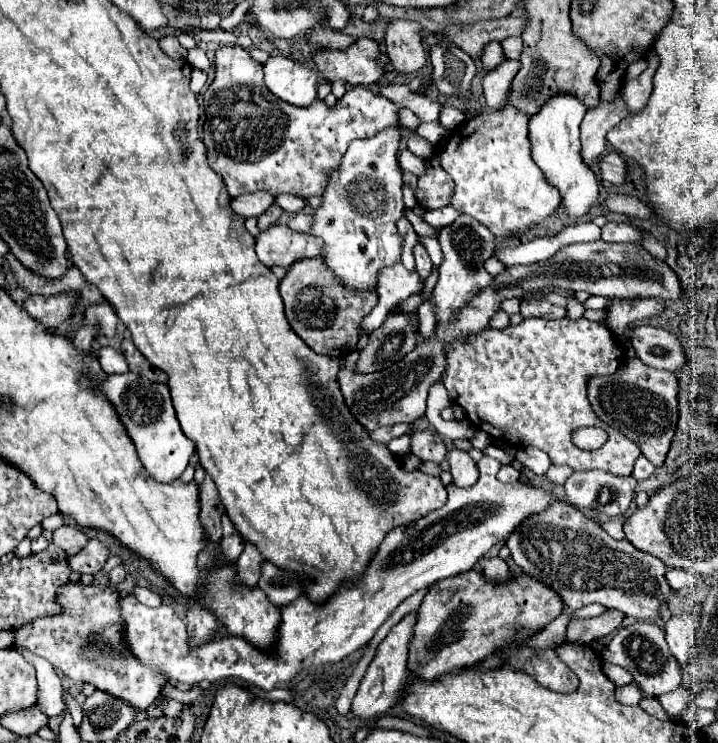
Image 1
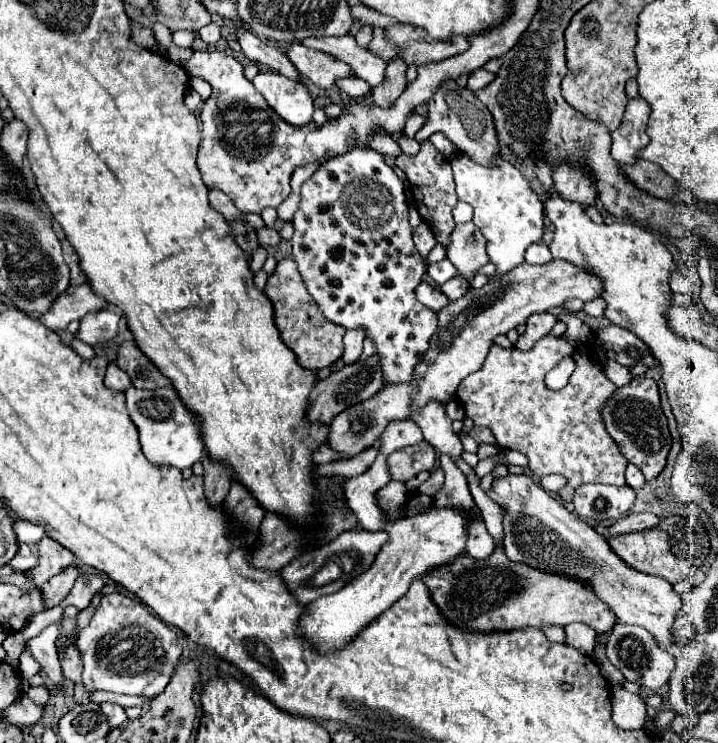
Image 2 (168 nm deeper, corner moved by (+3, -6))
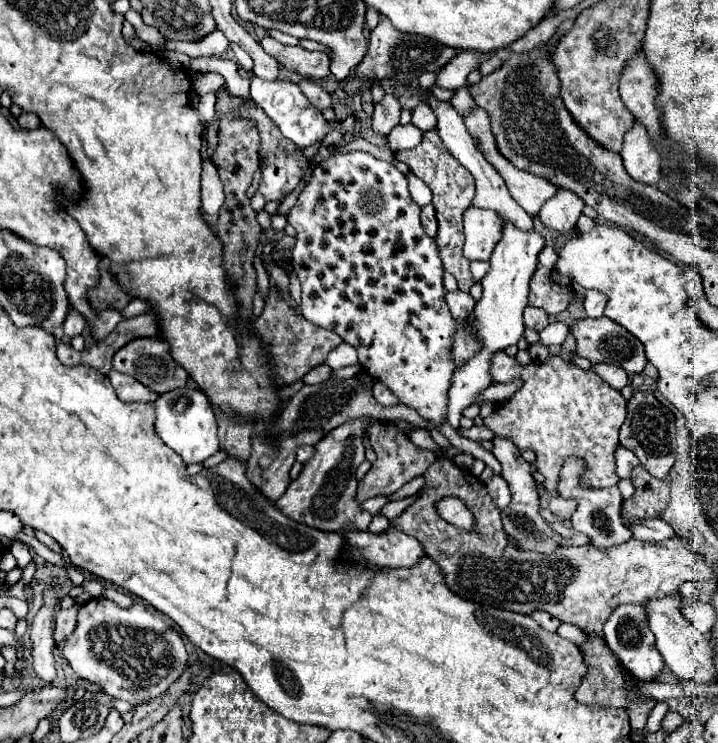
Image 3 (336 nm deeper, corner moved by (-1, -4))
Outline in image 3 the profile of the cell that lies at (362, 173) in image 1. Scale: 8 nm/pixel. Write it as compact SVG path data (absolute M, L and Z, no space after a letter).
M347 152L347 154L337 154L325 162L321 162L315 170L313 176L309 180L309 184L305 186L305 190L301 192L297 204L289 210L287 214L287 222L297 230L295 236L295 248L293 248L293 270L301 282L303 288L303 302L301 302L301 312L303 316L327 330L333 330L335 334L339 334L343 338L343 342L351 344L357 354L359 354L359 364L365 368L365 372L377 380L383 382L397 398L401 404L411 406L419 412L421 418L441 424L447 422L445 414L447 414L447 388L451 384L451 376L453 376L453 360L451 360L451 344L453 344L453 336L455 336L455 320L447 308L447 302L443 300L443 296L447 294L443 288L443 264L439 258L439 248L435 238L429 238L421 226L419 220L419 212L421 208L413 202L409 190L407 190L407 178L403 172L399 172L393 164L377 160L375 156L371 156L369 152Z

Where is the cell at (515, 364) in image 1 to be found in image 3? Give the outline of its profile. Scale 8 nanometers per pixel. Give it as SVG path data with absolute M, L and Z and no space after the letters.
M497 352L493 360L495 382L511 382L513 378L523 378L523 386L517 390L515 400L499 404L499 408L485 418L485 426L495 436L511 438L517 442L521 450L531 448L537 452L535 466L545 476L545 490L557 494L559 470L567 454L579 456L587 462L587 472L583 474L581 484L589 488L615 486L619 476L615 474L613 450L619 444L617 436L621 424L625 422L627 404L621 392L613 390L593 370L585 372L563 362L559 356L549 358L545 364L531 362L529 366L521 366L505 352Z

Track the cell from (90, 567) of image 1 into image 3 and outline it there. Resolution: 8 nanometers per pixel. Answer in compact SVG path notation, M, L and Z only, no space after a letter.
M57 586L45 588L45 606L33 616L31 630L31 656L33 656L33 672L45 682L51 684L55 680L55 658L53 658L53 612L59 604Z

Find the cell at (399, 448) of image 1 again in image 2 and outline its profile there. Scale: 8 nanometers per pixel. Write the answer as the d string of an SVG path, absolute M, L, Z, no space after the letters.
M369 448L365 452L359 452L355 458L351 460L341 460L341 462L331 462L331 464L321 464L321 466L315 466L315 474L317 476L327 476L327 474L343 474L347 478L353 478L353 476L359 476L363 474L371 462L377 458L379 454L379 448Z

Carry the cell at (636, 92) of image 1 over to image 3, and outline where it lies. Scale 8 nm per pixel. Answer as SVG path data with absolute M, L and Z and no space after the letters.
M635 124L627 132L621 148L621 158L623 158L625 172L633 180L649 186L657 186L661 178L661 156L653 148L643 126Z

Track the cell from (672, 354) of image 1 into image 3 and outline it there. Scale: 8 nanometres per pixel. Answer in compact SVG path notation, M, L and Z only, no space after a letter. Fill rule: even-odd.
M601 316L597 320L593 320L593 318L575 320L571 324L569 332L575 336L575 342L577 342L575 352L581 358L587 358L591 364L599 364L599 362L613 364L613 366L623 368L627 374L639 374L639 372L643 372L643 368L647 364L643 344L635 336L631 336L631 332L627 332L623 326L609 320L607 316ZM593 324L597 324L597 326L593 326Z

